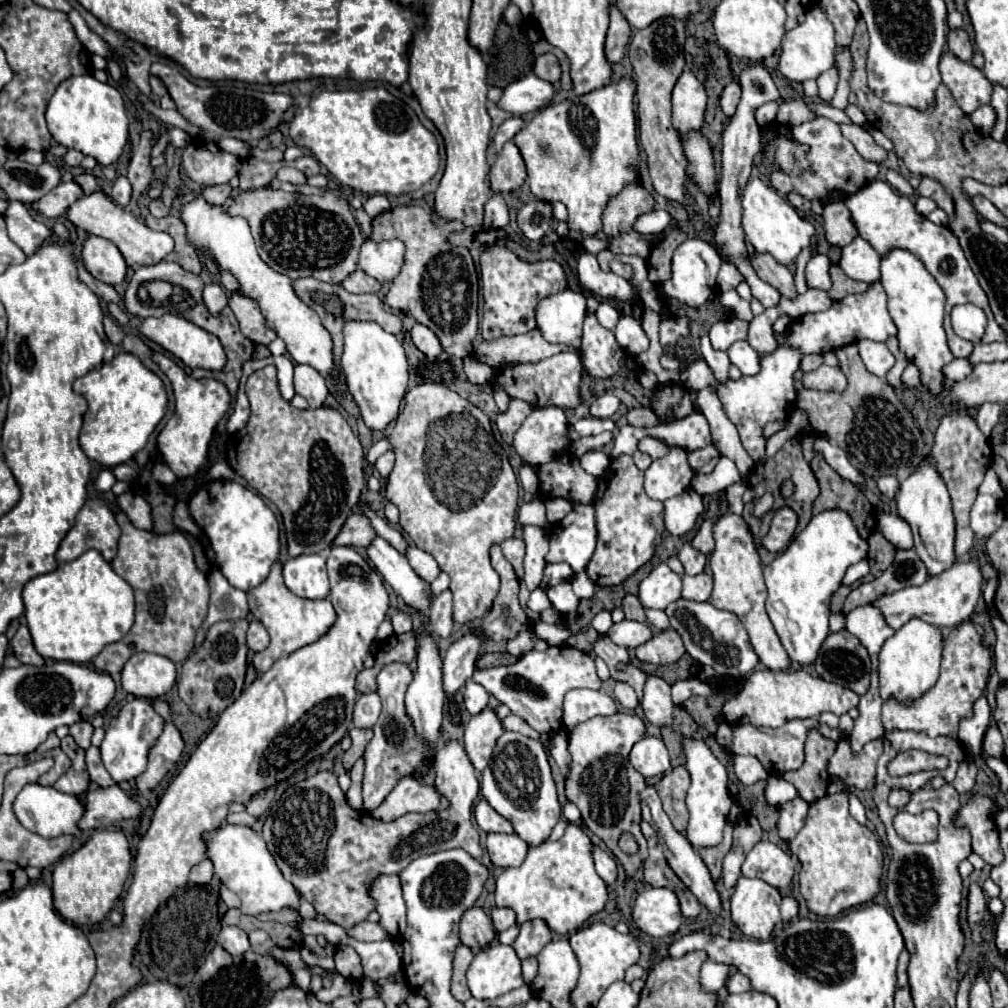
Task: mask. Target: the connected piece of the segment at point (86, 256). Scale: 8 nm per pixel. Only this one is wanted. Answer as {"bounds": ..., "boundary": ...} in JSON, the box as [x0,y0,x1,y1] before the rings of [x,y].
{"bounds":[81,235,127,285],"boundary":[[[89,235],[89,239],[83,243],[81,261],[85,269],[97,279],[107,285],[117,285],[125,281],[127,275],[127,263],[121,255],[121,251],[107,239]]]}

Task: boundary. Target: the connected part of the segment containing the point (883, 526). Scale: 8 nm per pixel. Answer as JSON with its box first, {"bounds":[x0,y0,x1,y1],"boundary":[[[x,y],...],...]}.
{"bounds":[877,511,913,549],"boundary":[[[879,511],[879,515],[877,515],[877,531],[883,533],[883,537],[889,543],[893,543],[897,549],[911,549],[913,547],[911,527],[899,515]]]}

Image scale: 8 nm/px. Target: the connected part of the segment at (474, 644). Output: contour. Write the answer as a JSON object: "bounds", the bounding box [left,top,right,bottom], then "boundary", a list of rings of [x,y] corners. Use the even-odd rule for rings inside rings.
{"bounds":[443,633,481,695],"boundary":[[[469,633],[457,643],[453,643],[443,657],[443,689],[447,695],[453,695],[461,685],[471,679],[475,671],[475,661],[481,649],[481,637]]]}

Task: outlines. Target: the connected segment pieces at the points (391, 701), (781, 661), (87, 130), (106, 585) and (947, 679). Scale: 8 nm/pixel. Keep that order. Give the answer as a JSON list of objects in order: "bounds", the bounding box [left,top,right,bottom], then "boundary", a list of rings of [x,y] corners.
[{"bounds":[363,663,425,811],"boundary":[[[389,663],[377,675],[377,693],[383,701],[383,711],[379,721],[373,727],[373,739],[369,741],[363,753],[363,759],[365,759],[363,803],[367,811],[375,809],[375,805],[379,805],[379,801],[383,801],[383,797],[387,797],[387,793],[395,787],[395,781],[399,781],[399,777],[403,775],[411,775],[413,769],[425,757],[425,749],[421,741],[415,737],[415,731],[411,727],[411,721],[403,705],[403,697],[411,679],[413,679],[413,673],[405,663]]]},{"bounds":[709,513,791,669],"boundary":[[[725,513],[713,519],[713,537],[715,537],[715,549],[709,555],[709,565],[713,571],[715,587],[711,595],[711,605],[717,609],[731,611],[739,615],[741,623],[745,625],[751,645],[755,653],[759,655],[761,663],[769,669],[787,669],[791,665],[791,659],[787,657],[787,651],[783,649],[775,627],[771,625],[767,611],[765,611],[765,601],[767,601],[767,587],[763,581],[763,565],[759,561],[755,541],[751,537],[751,531],[747,523],[733,513]]]},{"bounds":[47,73,129,165],"boundary":[[[91,73],[65,79],[53,93],[47,105],[47,127],[53,139],[69,149],[77,149],[83,155],[95,157],[101,165],[111,165],[119,159],[127,143],[129,119],[123,107],[121,93]]]},{"bounds":[23,549,135,663],"boundary":[[[95,549],[85,551],[81,557],[69,563],[59,563],[59,567],[51,573],[31,579],[23,587],[23,603],[25,603],[25,617],[33,637],[33,645],[37,653],[45,659],[89,663],[95,655],[101,653],[105,645],[119,641],[119,637],[123,637],[133,625],[133,609],[135,609],[133,589],[123,577],[119,577],[111,569],[111,565]]]},{"bounds":[883,621,993,739],"boundary":[[[963,621],[951,629],[949,637],[943,645],[941,659],[941,675],[937,683],[923,693],[919,699],[911,703],[903,703],[897,699],[887,699],[883,703],[883,727],[885,731],[901,729],[901,731],[921,731],[929,737],[953,737],[957,739],[961,719],[973,715],[973,703],[983,695],[989,669],[993,665],[993,653],[983,643],[981,635],[973,627],[971,621]]]}]

